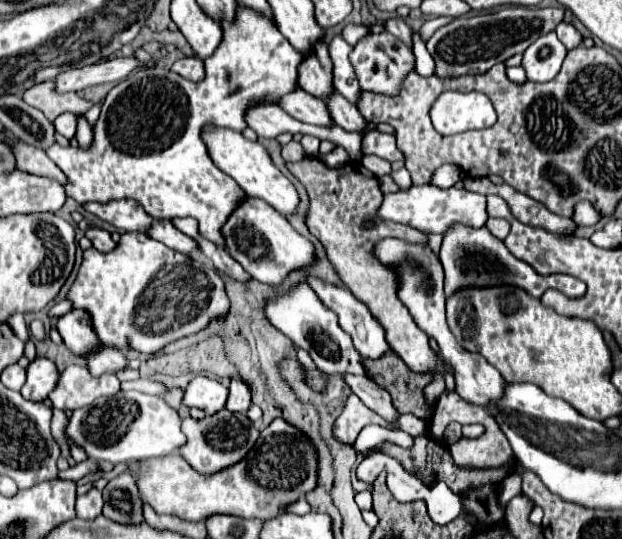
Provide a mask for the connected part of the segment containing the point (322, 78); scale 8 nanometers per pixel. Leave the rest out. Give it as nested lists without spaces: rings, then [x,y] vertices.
[[[317,44],[315,52],[303,60],[299,66],[299,86],[311,96],[327,100],[335,88],[331,86],[333,66],[327,52],[327,44]]]

